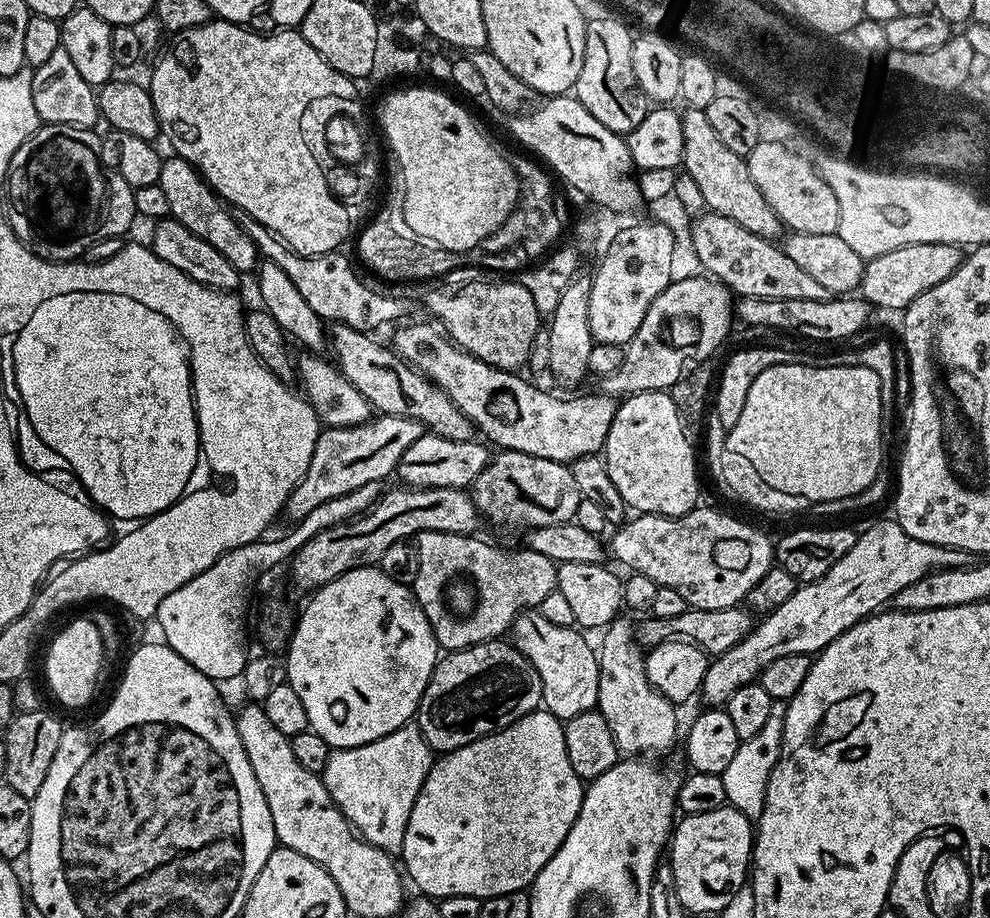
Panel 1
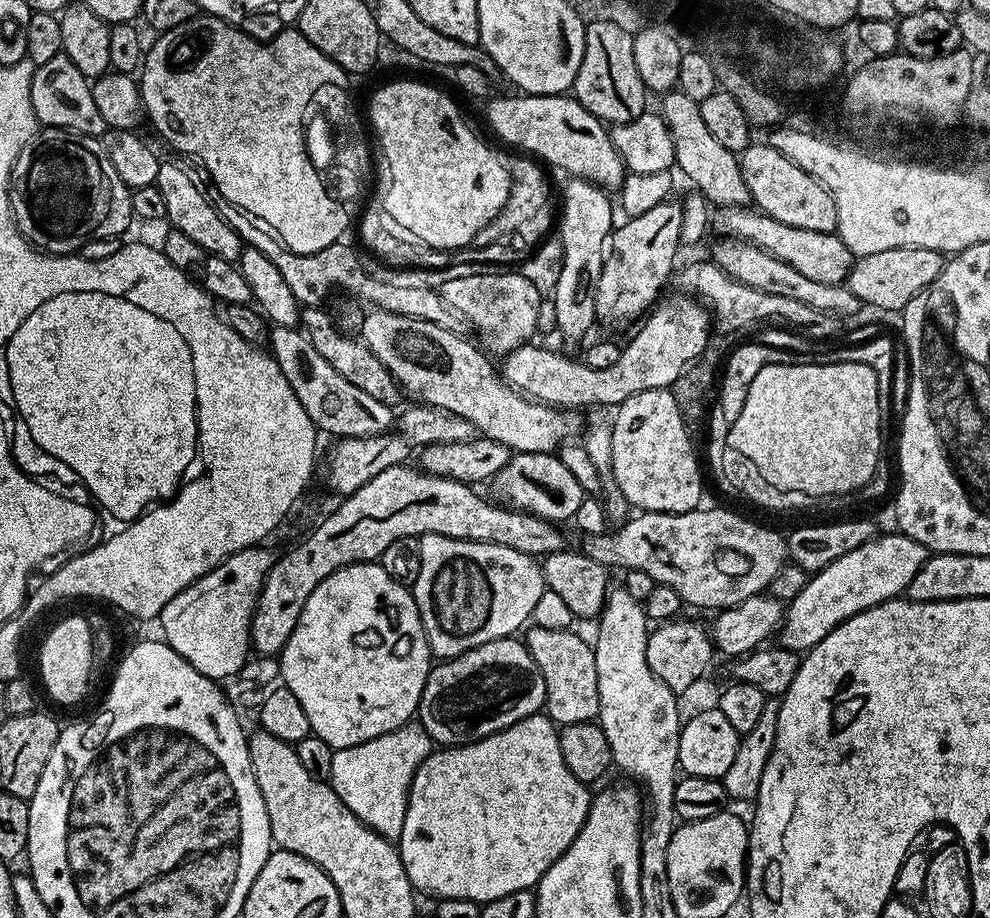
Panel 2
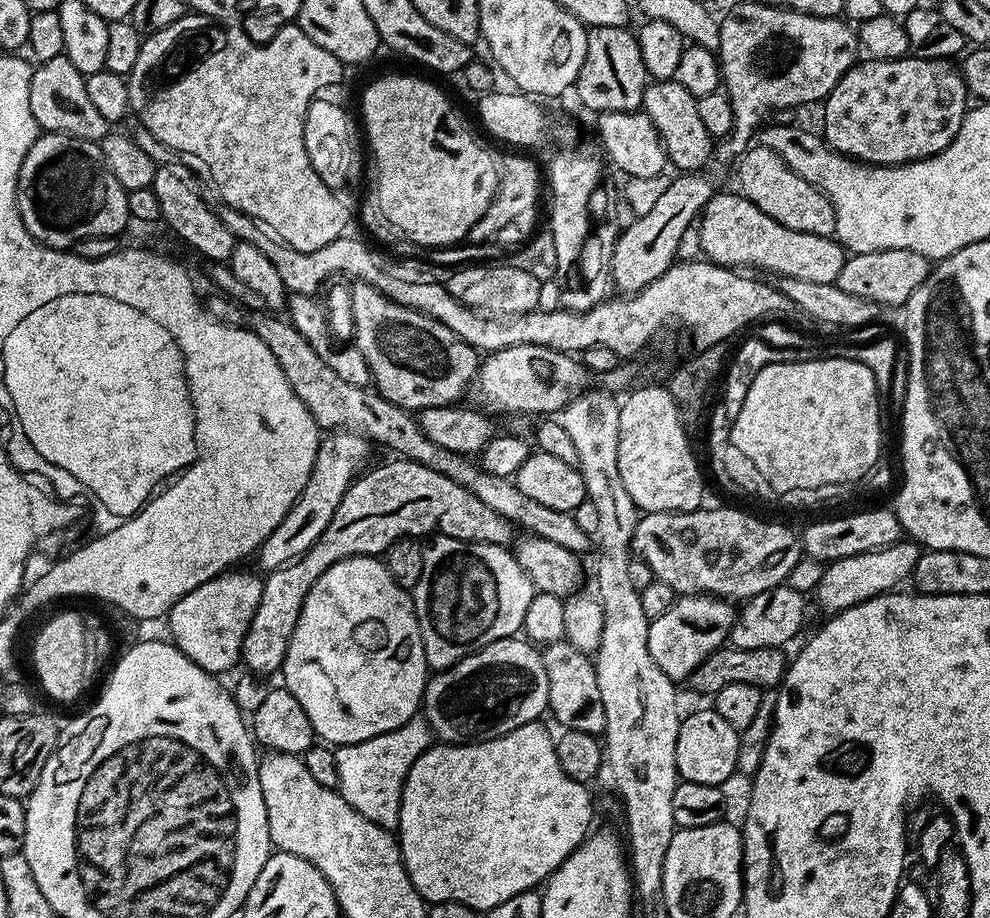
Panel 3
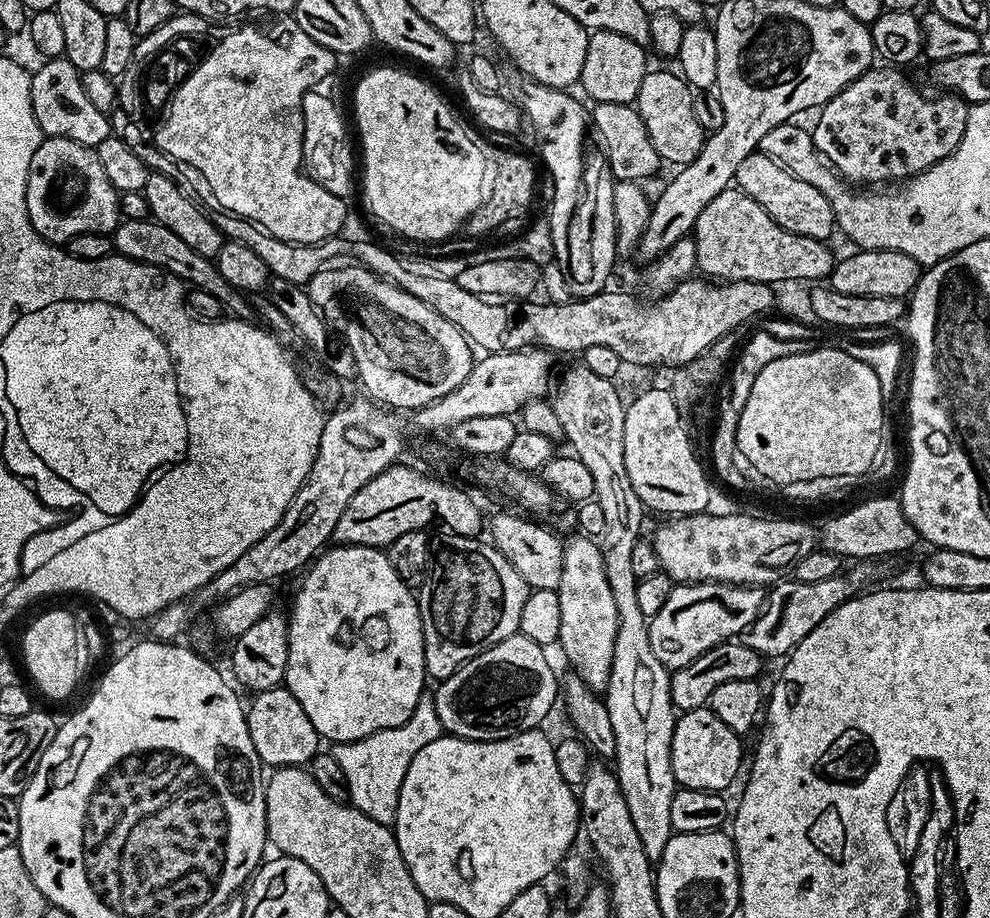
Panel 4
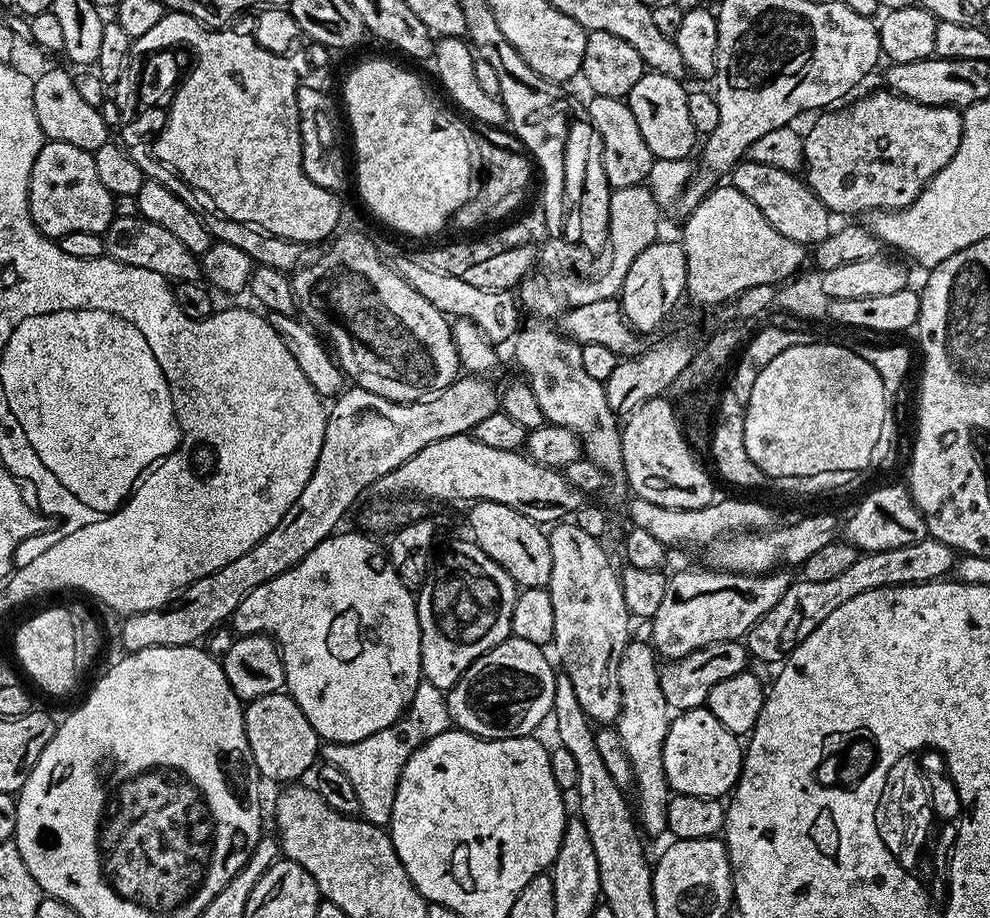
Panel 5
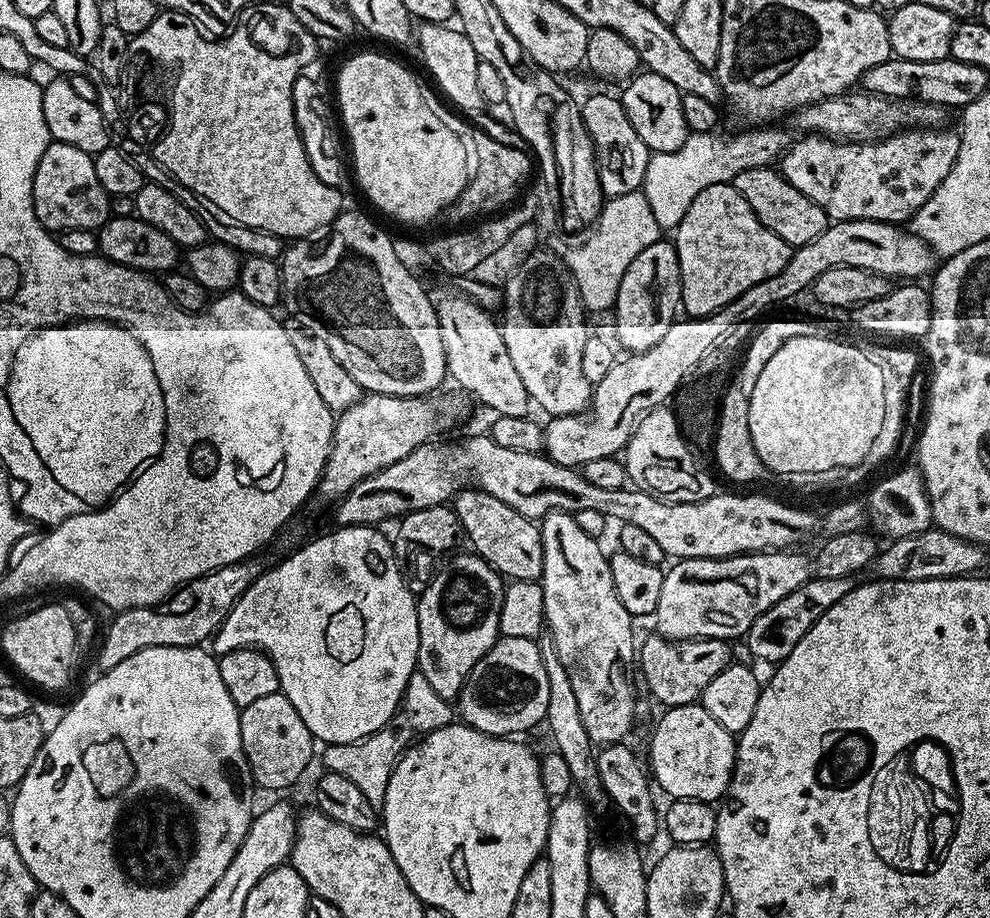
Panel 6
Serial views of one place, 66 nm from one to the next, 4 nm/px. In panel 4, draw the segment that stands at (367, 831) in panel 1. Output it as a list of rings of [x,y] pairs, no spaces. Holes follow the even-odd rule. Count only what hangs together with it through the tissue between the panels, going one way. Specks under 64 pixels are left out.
[[[425,694],[420,697],[418,706],[414,706],[414,714],[410,714],[410,718],[402,722],[402,726],[378,730],[361,740],[333,743],[330,751],[346,774],[348,800],[352,807],[374,818],[374,822],[395,825],[402,778],[406,778],[406,770],[410,770],[414,754],[418,754],[422,746],[430,746],[430,742],[442,735],[445,735],[445,730],[442,722],[438,722],[435,699]]]

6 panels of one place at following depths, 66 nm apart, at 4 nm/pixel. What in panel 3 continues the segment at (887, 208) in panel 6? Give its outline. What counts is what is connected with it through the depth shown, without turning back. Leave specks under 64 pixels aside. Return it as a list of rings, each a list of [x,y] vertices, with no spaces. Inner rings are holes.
[[[907,54],[896,60],[868,58],[865,61],[865,64],[857,62],[850,70],[846,70],[834,90],[830,90],[830,94],[822,101],[822,135],[835,152],[851,156],[862,164],[912,164],[946,150],[946,146],[956,140],[964,115],[970,107],[970,93],[964,85],[963,71],[957,65],[955,68],[951,59],[923,60],[921,56]]]

